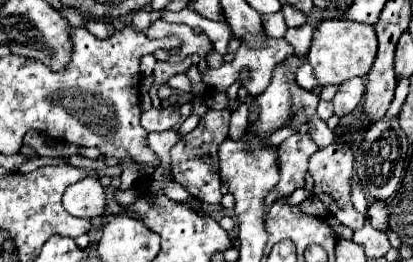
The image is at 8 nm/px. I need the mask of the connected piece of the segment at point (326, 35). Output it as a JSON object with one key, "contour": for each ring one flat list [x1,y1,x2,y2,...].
{"contour":[[329,19,321,21,315,27,307,57,317,75,319,85,325,87,325,85,341,85,351,77,365,77,373,67,375,53,377,53,377,37,373,25,349,19]]}

